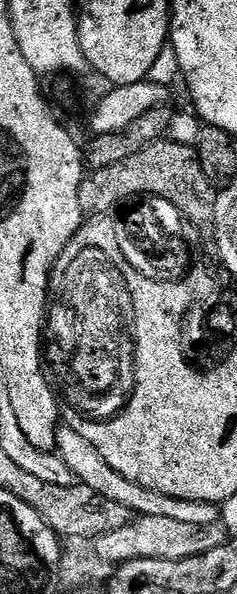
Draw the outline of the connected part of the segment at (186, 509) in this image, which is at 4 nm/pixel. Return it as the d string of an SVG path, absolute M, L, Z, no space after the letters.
M60 424L55 431L55 449L59 458L69 467L69 471L73 471L78 484L93 487L93 491L97 491L97 495L105 495L105 499L113 499L116 503L124 504L125 507L131 509L132 514L145 517L157 515L161 519L178 519L180 523L194 523L196 527L202 527L205 523L220 524L220 506L189 499L173 499L169 495L161 495L158 491L149 491L145 487L141 487L141 483L133 483L129 479L125 479L125 475L117 475L117 471L113 471L113 467L109 467L109 463L105 463L105 459L101 459L97 447L93 447L93 443L89 443L89 439L77 435L77 431L73 431L73 427Z

